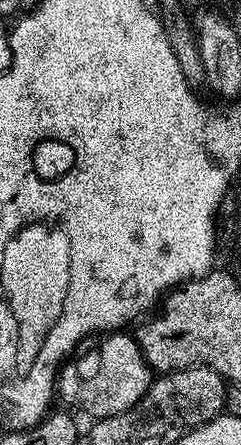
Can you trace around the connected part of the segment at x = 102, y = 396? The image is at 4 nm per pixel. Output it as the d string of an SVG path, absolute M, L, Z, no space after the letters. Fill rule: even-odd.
M104 332L82 339L58 371L56 389L59 397L85 410L89 419L118 416L134 408L153 384L154 371L145 360L140 345L131 333L124 333L128 332Z

